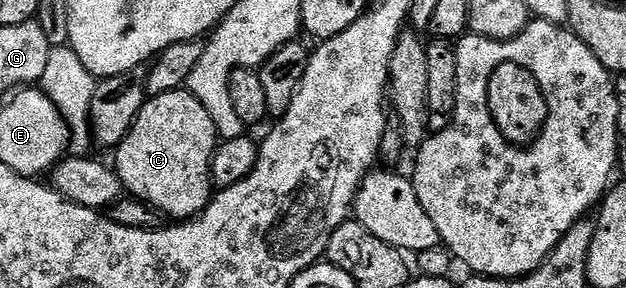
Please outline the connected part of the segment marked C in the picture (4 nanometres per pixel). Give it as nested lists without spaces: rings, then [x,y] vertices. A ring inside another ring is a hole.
[[[188,89],[166,92],[157,98],[149,97],[138,112],[130,132],[115,147],[114,169],[125,191],[139,202],[147,202],[172,220],[194,218],[206,209],[212,200],[212,157],[218,145],[216,125],[210,112]]]

